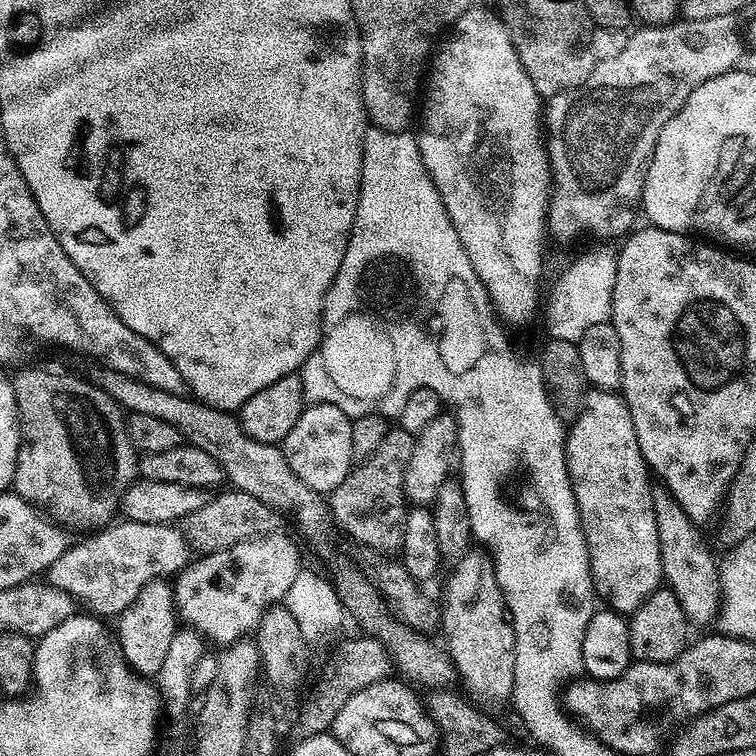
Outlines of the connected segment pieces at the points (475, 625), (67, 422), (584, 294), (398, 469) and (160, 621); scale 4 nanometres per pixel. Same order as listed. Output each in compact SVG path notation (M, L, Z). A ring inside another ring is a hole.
M468 550L459 557L444 584L443 643L469 690L480 696L511 697L514 682L514 626L487 551Z
M24 368L17 376L11 377L14 398L16 399L16 413L20 419L20 449L16 459L16 469L12 479L12 488L16 495L21 496L27 504L33 504L37 510L47 514L56 524L65 529L88 528L84 530L99 530L113 523L115 512L119 513L126 490L138 479L138 453L128 437L128 425L125 413L120 405L108 397L95 383L87 384L76 376L63 376L60 372L47 372L44 368Z
M600 246L597 252L588 252L580 256L552 284L552 297L548 300L548 309L544 312L544 324L548 327L547 335L554 340L571 340L578 342L582 334L595 324L605 323L612 314L612 295L614 294L614 278L616 277L617 253Z
M399 426L389 427L378 450L363 457L348 473L348 477L331 492L332 519L343 535L345 532L350 539L365 544L372 552L396 554L401 551L403 528L410 509L404 495L404 479L413 450L413 433Z
M155 578L136 595L118 617L120 636L118 643L124 651L124 658L136 672L146 678L152 678L159 673L162 662L165 661L166 650L170 640L178 629L178 605L174 588L167 579ZM168 582L168 584L167 584Z

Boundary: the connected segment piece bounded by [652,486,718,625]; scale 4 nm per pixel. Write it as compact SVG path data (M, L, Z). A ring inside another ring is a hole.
M663 486L653 487L654 518L658 522L660 539L660 561L664 571L664 580L676 597L682 602L686 618L696 625L711 615L718 608L718 560L700 545L700 536L696 533L697 525L684 513L682 506Z

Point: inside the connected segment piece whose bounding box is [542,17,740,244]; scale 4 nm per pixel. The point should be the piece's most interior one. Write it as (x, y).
(600, 137)

